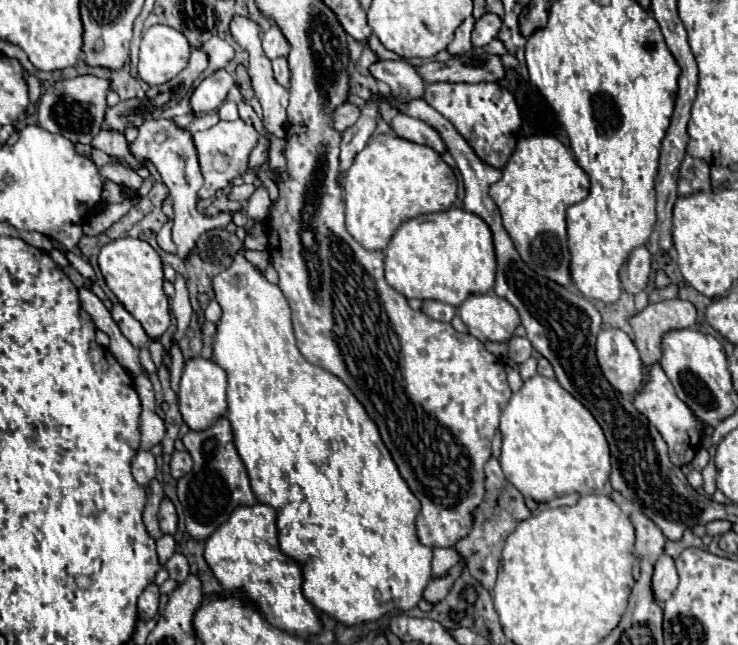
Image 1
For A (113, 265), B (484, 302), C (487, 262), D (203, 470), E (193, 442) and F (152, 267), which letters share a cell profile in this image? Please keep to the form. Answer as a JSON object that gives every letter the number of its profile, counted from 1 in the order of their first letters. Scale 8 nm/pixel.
{"A":1,"B":2,"C":3,"D":4,"E":4,"F":1}

